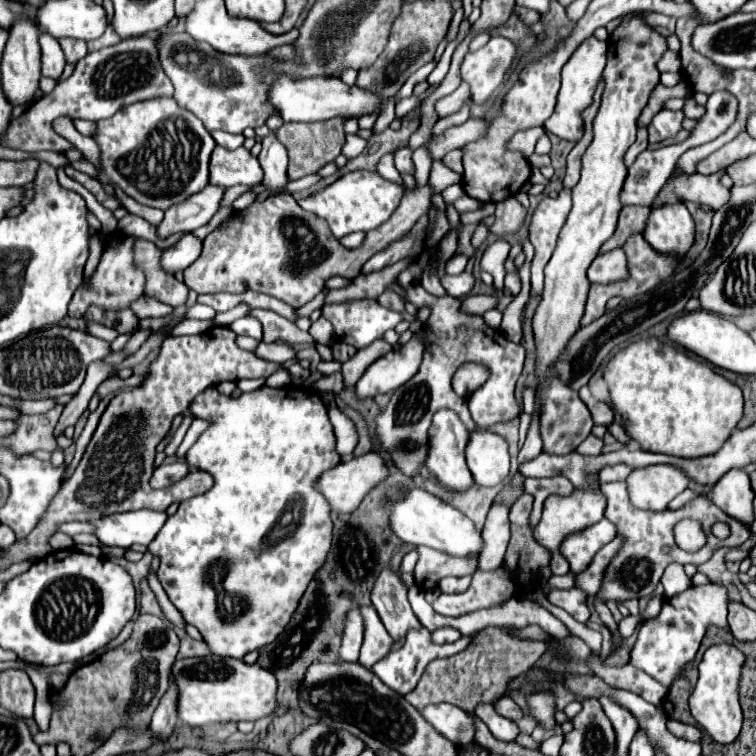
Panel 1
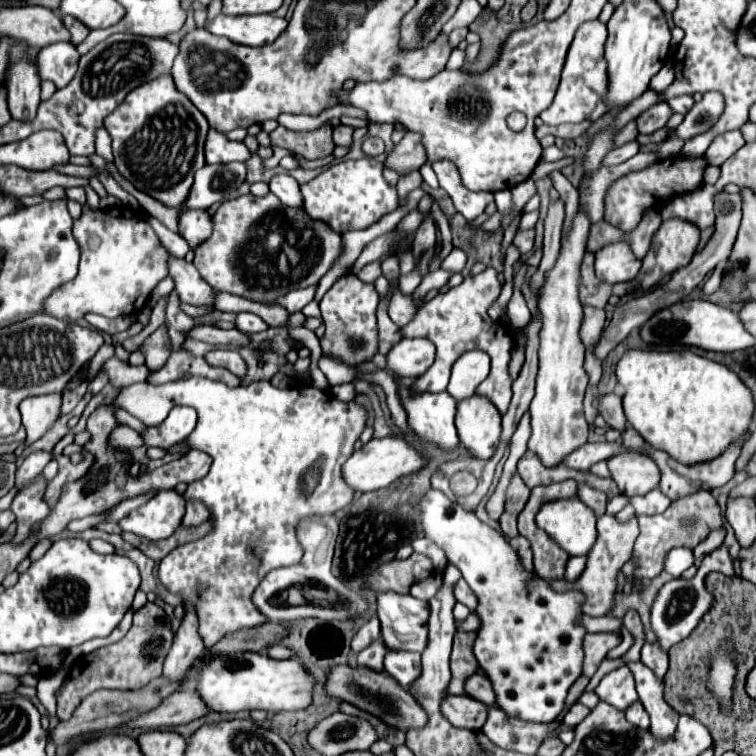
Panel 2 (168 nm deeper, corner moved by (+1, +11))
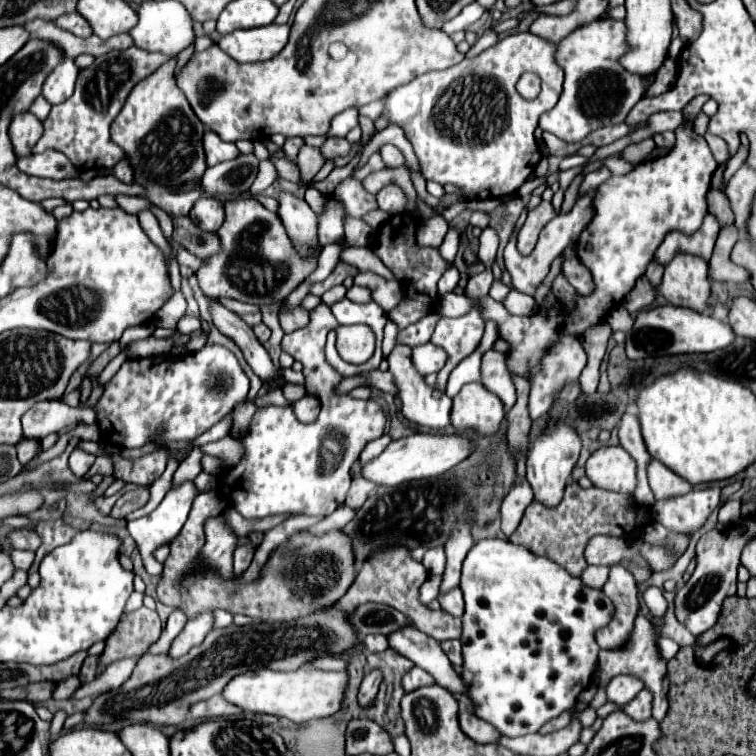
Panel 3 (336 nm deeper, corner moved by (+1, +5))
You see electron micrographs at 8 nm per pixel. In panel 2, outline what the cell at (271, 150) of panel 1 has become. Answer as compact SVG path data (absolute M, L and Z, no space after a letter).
M281 173L281 175L275 175L269 183L271 187L271 193L279 197L279 201L287 207L303 207L303 195L301 195L301 189L299 189L299 183L287 175L287 173Z

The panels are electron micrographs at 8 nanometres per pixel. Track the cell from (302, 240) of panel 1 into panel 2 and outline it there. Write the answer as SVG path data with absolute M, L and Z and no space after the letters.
M249 193L219 205L213 215L213 235L193 249L193 265L215 291L227 291L251 301L267 303L275 301L275 297L287 295L293 289L319 283L319 279L331 269L333 261L341 255L341 249L341 235L329 229L327 223L309 219L303 209L285 207L273 193L265 197L255 197Z

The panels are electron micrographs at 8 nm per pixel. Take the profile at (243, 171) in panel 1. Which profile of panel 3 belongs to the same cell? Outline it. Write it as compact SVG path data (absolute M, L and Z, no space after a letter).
M205 131L203 137L203 147L205 147L205 155L207 155L207 165L217 165L223 161L231 161L239 155L239 149L235 147L235 143L225 143L217 137L217 133L213 131Z

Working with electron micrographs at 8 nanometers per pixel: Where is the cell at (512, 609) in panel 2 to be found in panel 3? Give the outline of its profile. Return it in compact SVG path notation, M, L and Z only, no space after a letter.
M479 539L467 553L465 561L463 561L463 571L461 571L461 591L465 597L465 615L463 615L463 635L461 635L461 643L463 643L463 681L469 689L469 697L475 705L475 715L485 719L487 723L495 725L503 735L509 737L519 737L519 735L529 735L529 733L537 733L547 721L559 717L563 711L567 711L569 707L573 707L577 703L577 695L591 683L591 675L593 675L593 667L597 663L597 651L599 645L595 643L595 631L599 627L605 627L613 615L613 603L603 595L603 591L599 589L591 589L585 587L581 583L579 577L571 577L563 567L559 567L557 563L553 563L547 557L537 557L531 551L527 551L521 545L513 545L507 539Z

